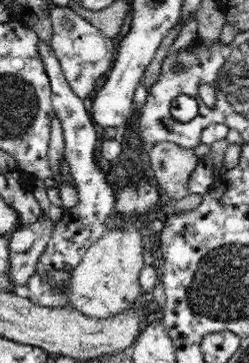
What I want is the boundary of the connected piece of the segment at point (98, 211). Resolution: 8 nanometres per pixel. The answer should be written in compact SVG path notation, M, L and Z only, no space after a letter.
M39 39L37 42L40 47L40 55L46 64L48 70L50 85L52 90L51 104L55 115L61 120L62 129L64 130L65 154L64 158L68 161L70 174L74 180L75 189L78 193L78 204L67 209L67 213L63 218L55 223L54 232L50 242L46 245L45 251L38 259L35 273L27 282L29 290L29 299L38 305L62 305L71 306L69 286L65 288L64 294L53 294L50 286L45 282L43 274L48 270L66 269L73 272L75 265L82 260L86 249L103 237L107 231L106 221L114 214L114 191L110 187L106 175L102 169L96 165L94 152L96 152L96 144L98 144L98 136L94 129L94 120L92 114L86 110L82 98L78 97L73 89L68 85L64 77L60 61L53 51L53 48Z

